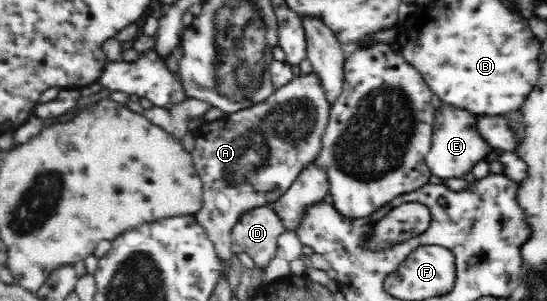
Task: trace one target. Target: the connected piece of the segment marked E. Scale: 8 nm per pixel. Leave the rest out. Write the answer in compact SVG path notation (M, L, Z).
M443 105L440 111L435 112L431 148L425 157L431 175L441 180L448 180L450 177L462 178L472 170L475 163L486 160L492 147L478 134L474 125L476 125L476 115L469 111Z

